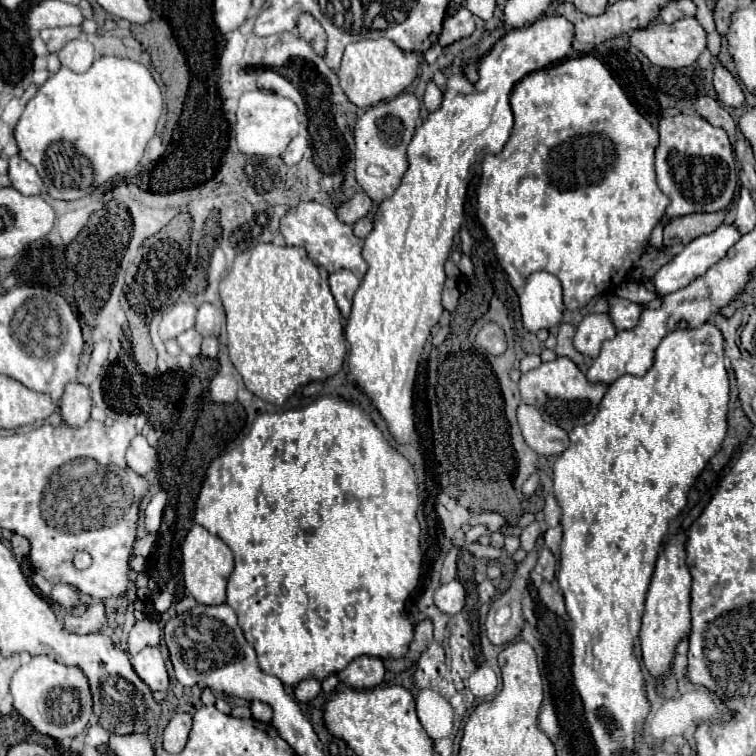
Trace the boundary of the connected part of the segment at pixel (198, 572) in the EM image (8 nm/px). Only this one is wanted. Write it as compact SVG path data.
M193 525L181 545L181 553L183 553L183 581L185 581L187 591L195 597L195 601L201 605L225 603L227 575L233 571L231 549L219 537L211 535L205 527Z

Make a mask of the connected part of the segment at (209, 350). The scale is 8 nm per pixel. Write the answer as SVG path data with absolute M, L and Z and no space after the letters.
M207 337L203 339L203 345L201 345L201 353L205 357L217 357L217 351L219 351L219 343L217 343L217 337Z

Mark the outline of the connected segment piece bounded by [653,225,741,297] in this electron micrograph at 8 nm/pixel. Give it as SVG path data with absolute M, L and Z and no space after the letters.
M721 225L719 229L713 231L713 235L701 235L697 239L693 239L689 245L685 245L685 249L677 255L671 257L671 261L667 265L663 265L655 277L653 277L653 285L655 285L655 293L659 297L665 297L673 291L679 291L683 287L687 287L691 281L695 281L697 277L701 277L703 273L707 273L709 267L713 267L719 259L723 259L727 255L727 251L741 239L739 231L733 225Z

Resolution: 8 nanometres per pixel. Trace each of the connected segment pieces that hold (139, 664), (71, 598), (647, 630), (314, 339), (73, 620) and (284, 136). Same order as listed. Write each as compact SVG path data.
M145 647L135 657L131 657L131 665L139 679L149 685L151 691L165 691L169 685L167 669L163 655L157 647Z
M55 585L53 587L53 593L51 593L51 599L63 607L79 607L81 605L81 599L79 599L79 593L69 587L69 585Z
M679 531L677 535L671 535L661 557L657 559L657 567L651 579L651 593L647 591L645 601L645 613L643 613L643 625L641 625L641 651L643 651L643 665L655 677L655 681L663 681L671 673L671 661L675 655L677 643L689 635L691 629L691 573L685 565L685 535Z
M279 231L273 241L259 243L251 251L243 251L235 257L231 273L219 285L223 309L227 313L227 326L220 336L229 335L229 359L241 373L245 387L257 397L273 405L283 405L297 387L327 379L341 369L347 345L341 313L328 285L330 274L325 267L315 265L303 247L288 246Z
M101 601L89 605L79 615L67 615L63 619L63 629L67 629L67 633L79 633L79 635L95 633L99 629L105 629L105 625L107 617L105 617L105 605Z
M251 91L245 93L239 101L237 107L237 129L235 129L235 139L239 153L251 155L251 157L279 157L289 141L299 133L299 109L297 105L271 91Z

